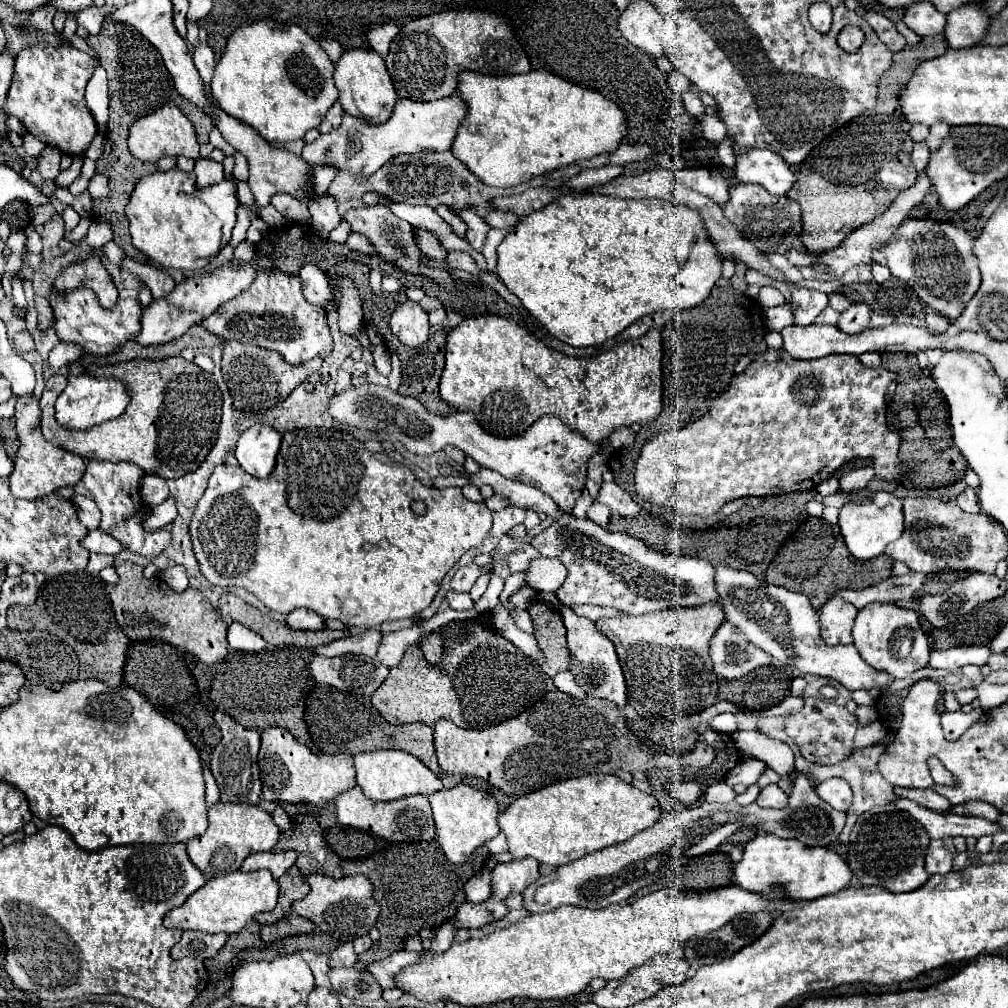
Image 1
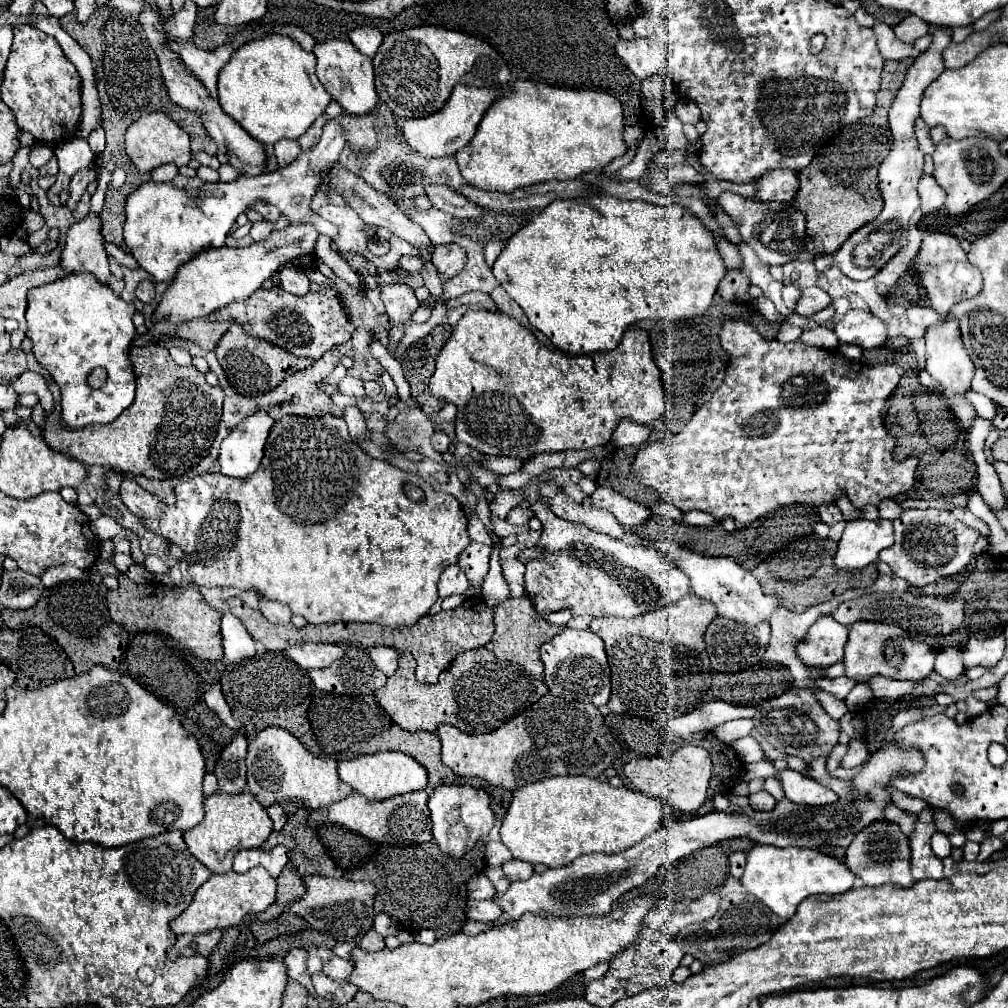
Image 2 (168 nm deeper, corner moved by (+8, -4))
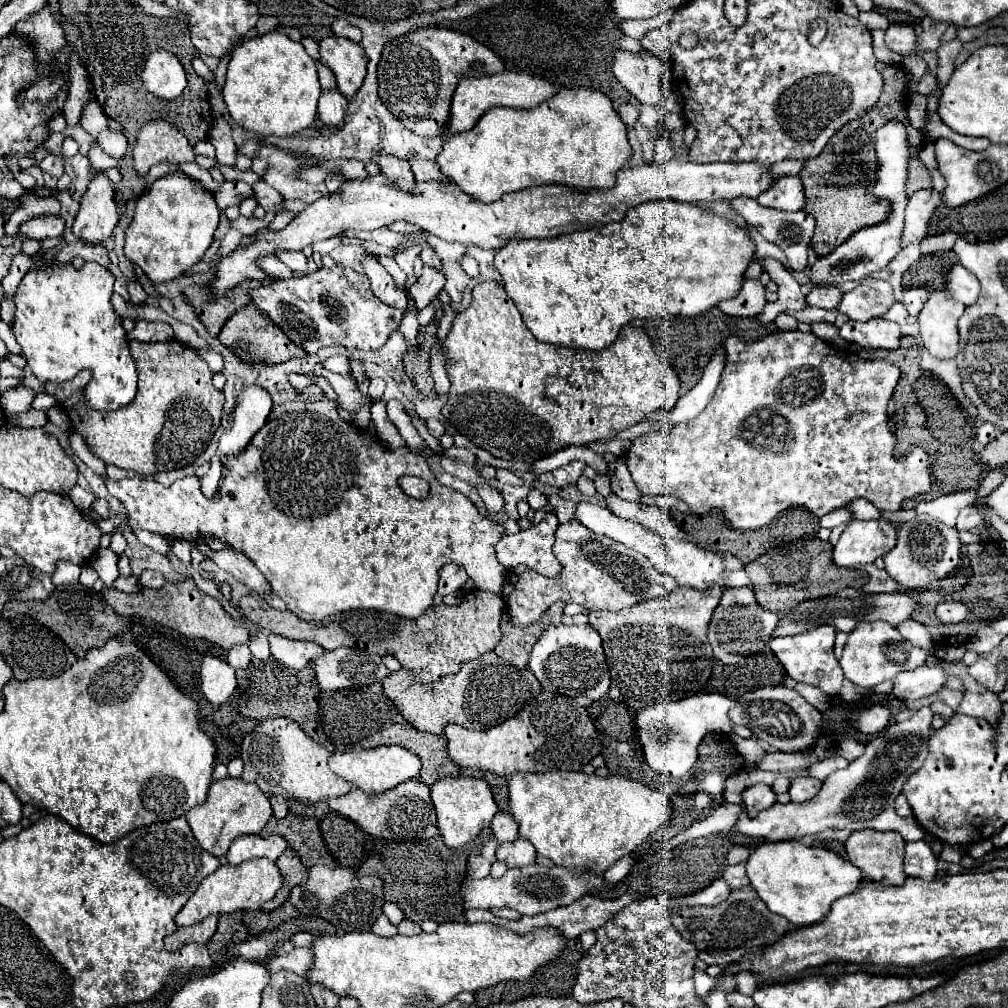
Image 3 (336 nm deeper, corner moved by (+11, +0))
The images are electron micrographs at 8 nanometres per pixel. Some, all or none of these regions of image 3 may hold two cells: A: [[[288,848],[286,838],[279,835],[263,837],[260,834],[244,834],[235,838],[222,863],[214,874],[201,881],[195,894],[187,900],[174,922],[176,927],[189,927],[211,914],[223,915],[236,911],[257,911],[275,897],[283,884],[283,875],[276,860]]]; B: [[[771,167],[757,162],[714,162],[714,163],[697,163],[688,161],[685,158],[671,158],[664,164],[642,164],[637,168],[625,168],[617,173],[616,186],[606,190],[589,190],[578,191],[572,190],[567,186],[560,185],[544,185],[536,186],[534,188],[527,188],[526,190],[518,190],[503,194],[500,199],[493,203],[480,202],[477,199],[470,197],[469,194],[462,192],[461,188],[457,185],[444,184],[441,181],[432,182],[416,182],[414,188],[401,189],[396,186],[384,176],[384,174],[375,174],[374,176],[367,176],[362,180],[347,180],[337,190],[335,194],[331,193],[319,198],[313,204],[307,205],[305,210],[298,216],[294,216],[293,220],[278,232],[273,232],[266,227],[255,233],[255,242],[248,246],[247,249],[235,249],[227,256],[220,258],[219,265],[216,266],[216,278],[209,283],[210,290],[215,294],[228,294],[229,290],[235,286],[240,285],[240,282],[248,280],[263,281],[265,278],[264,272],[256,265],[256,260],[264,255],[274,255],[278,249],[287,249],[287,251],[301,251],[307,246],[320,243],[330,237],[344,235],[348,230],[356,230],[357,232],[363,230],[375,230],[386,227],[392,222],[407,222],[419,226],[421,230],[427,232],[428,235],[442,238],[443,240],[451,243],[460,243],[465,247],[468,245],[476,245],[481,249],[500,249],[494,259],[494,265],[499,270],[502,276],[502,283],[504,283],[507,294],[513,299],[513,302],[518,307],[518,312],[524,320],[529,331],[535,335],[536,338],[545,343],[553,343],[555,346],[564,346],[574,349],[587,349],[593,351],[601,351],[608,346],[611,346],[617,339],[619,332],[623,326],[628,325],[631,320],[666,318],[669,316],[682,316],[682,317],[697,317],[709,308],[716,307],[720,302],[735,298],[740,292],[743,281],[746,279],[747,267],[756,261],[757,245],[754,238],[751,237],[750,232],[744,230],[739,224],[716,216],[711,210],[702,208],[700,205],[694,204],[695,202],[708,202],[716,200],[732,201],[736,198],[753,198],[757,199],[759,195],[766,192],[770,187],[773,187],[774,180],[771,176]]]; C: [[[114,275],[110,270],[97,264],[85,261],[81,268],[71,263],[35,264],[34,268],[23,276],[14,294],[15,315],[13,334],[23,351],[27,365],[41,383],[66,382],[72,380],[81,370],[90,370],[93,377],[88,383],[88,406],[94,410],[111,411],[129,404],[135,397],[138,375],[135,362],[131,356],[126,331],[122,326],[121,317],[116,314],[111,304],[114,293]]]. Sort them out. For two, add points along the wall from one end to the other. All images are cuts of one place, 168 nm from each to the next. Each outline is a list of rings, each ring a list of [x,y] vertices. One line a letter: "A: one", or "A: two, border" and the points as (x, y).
A: two, border (275, 861), (267, 857), (252, 857), (238, 864), (225, 862)
B: two, border (693, 203), (650, 199), (632, 207), (619, 221), (555, 237), (510, 239), (500, 249)
C: one

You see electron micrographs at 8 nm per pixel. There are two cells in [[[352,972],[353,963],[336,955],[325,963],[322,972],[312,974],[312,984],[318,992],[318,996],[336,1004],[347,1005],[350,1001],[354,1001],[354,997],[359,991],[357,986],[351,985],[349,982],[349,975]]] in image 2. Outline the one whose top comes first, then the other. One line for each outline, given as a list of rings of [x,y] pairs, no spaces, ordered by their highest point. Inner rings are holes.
[[[337,955],[334,958],[329,959],[328,963],[325,963],[324,967],[322,967],[322,973],[329,976],[329,978],[333,978],[333,980],[337,980],[339,982],[348,982],[349,975],[353,972],[353,963],[351,961],[343,960],[343,958],[339,958]]]
[[[314,972],[311,977],[318,996],[322,996],[322,998],[331,1000],[336,1004],[349,1004],[350,1001],[354,1001],[354,997],[359,991],[357,986],[351,985],[349,981],[339,982],[329,978],[322,972]]]

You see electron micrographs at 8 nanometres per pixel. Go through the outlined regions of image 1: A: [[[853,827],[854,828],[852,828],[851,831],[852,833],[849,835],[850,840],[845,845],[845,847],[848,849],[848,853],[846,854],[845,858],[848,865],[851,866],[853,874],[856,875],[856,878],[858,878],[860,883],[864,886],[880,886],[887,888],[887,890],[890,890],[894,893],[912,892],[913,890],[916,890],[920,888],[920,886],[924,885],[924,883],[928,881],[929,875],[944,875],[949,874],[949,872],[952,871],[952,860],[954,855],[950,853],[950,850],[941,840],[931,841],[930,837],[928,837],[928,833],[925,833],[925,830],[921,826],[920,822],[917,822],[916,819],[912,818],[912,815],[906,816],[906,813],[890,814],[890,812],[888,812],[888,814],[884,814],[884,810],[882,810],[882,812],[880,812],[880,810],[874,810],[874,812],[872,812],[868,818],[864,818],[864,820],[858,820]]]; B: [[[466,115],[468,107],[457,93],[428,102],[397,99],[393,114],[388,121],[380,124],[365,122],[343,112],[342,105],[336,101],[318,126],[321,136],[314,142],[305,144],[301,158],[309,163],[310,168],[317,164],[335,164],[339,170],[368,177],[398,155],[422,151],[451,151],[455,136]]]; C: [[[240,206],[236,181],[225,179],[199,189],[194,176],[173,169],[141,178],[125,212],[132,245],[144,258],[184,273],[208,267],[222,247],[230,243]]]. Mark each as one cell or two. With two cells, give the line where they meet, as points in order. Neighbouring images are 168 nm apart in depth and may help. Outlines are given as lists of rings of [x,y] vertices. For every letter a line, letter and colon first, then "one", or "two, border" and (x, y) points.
A: two, border (931, 841), (927, 845), (924, 856), (924, 869), (928, 875)
B: two, border (343, 112), (339, 124), (334, 129), (321, 135)
C: one

